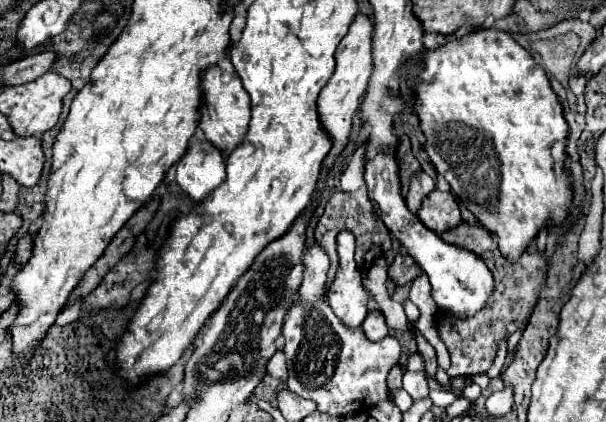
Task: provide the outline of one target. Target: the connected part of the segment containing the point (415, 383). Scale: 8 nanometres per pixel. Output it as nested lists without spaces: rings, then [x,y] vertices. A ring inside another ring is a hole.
[[[404,373],[402,387],[404,387],[404,391],[408,391],[408,395],[412,399],[428,397],[428,393],[430,393],[428,383],[426,383],[426,377],[422,373]]]

